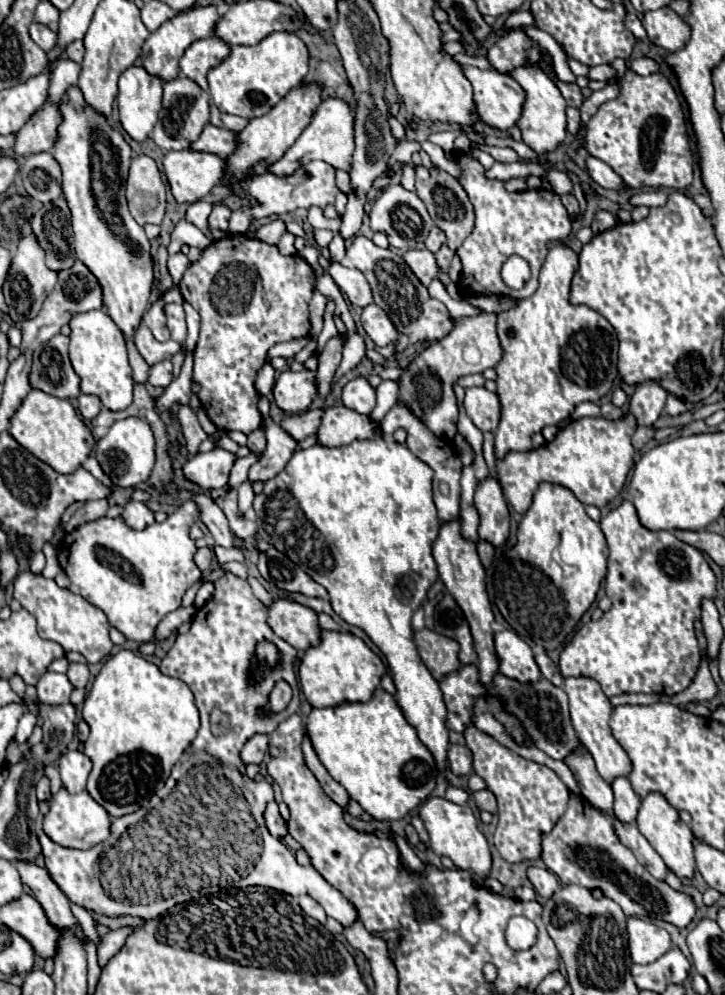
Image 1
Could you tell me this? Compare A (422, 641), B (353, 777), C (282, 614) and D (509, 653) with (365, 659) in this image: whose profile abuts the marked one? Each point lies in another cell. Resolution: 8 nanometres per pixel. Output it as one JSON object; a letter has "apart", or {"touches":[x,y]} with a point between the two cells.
{"A":"apart","B":{"touches":[348,702]},"C":{"touches":[316,644]},"D":"apart"}

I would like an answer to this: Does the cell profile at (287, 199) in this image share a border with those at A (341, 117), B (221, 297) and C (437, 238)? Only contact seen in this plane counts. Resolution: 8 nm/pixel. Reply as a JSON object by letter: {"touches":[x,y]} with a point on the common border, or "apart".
{"A":{"touches":[301,165]},"B":{"touches":[237,233]},"C":"apart"}

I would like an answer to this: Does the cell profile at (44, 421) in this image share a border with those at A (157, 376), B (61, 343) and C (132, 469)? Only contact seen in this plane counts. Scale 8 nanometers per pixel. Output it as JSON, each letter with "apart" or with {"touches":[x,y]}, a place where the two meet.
{"A":"apart","B":{"touches":[51,394]},"C":{"touches":[94,446]}}

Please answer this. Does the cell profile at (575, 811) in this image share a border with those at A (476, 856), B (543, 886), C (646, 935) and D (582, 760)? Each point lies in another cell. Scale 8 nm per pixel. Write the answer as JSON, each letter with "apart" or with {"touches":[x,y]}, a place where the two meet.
{"A":"apart","B":{"touches":[554,873]},"C":{"touches":[638,917]},"D":{"touches":[593,804]}}

